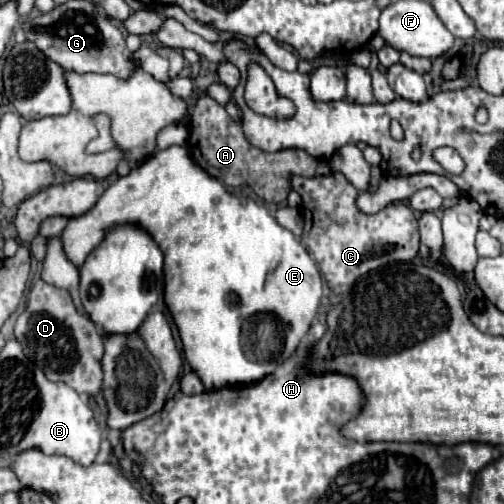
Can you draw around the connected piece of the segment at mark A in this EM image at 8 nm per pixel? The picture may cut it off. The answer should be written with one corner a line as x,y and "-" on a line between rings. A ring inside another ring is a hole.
201,96
191,112
191,132
189,132
189,152
193,160
213,178
221,180
227,186
247,184
255,190
259,198
265,202
279,204
287,198
291,190
291,176
329,176
333,174
331,164
327,160
311,158
305,150
279,150
279,152
263,152
253,148
241,128
241,122
233,120
221,104
217,104
209,96
-
267,156
267,166
265,166

